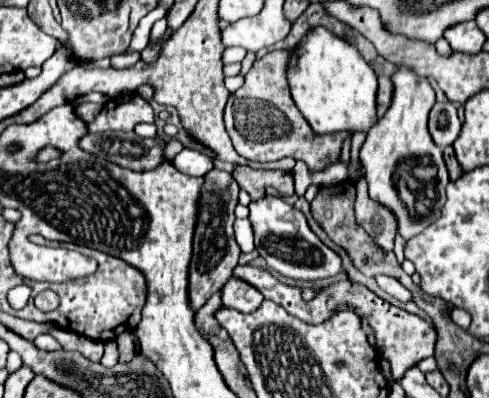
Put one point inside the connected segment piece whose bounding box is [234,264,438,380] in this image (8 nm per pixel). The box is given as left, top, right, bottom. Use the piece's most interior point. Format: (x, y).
(402, 338)

